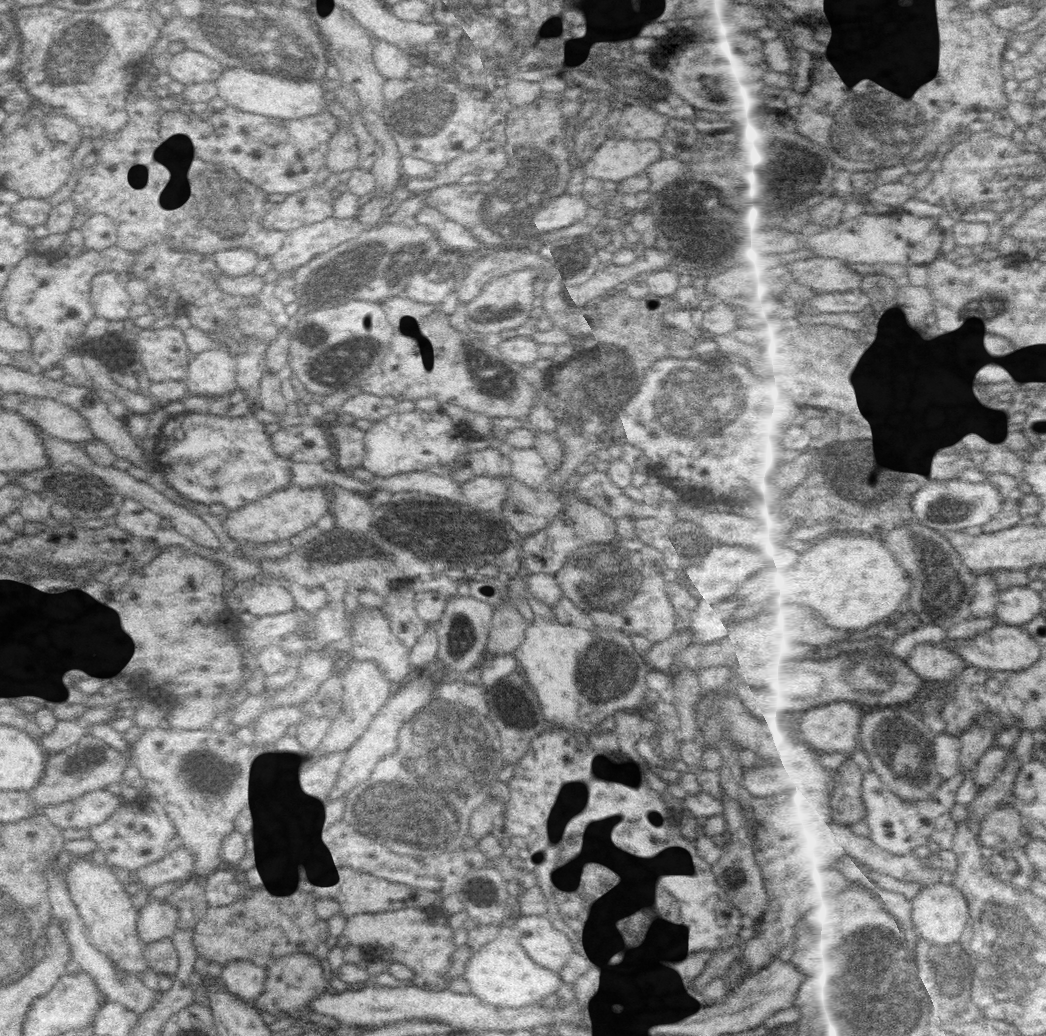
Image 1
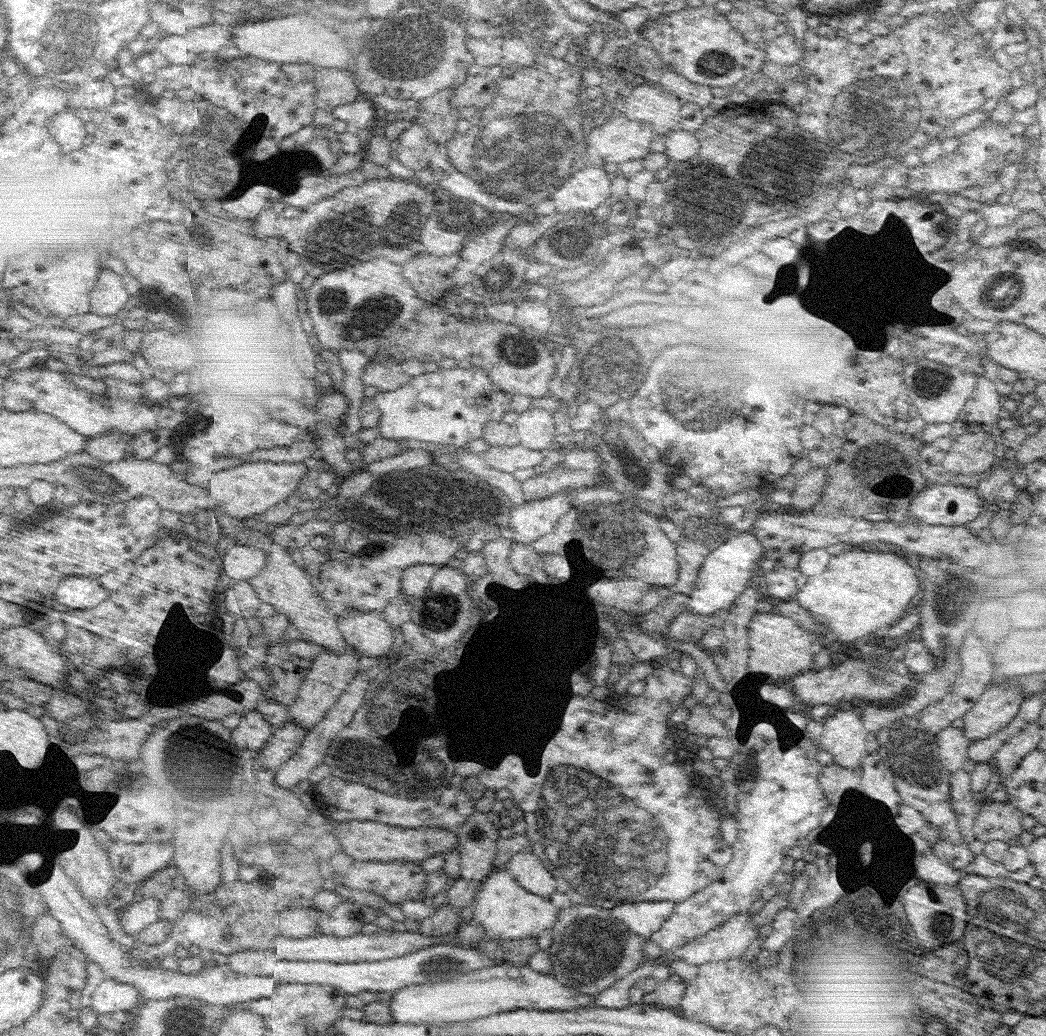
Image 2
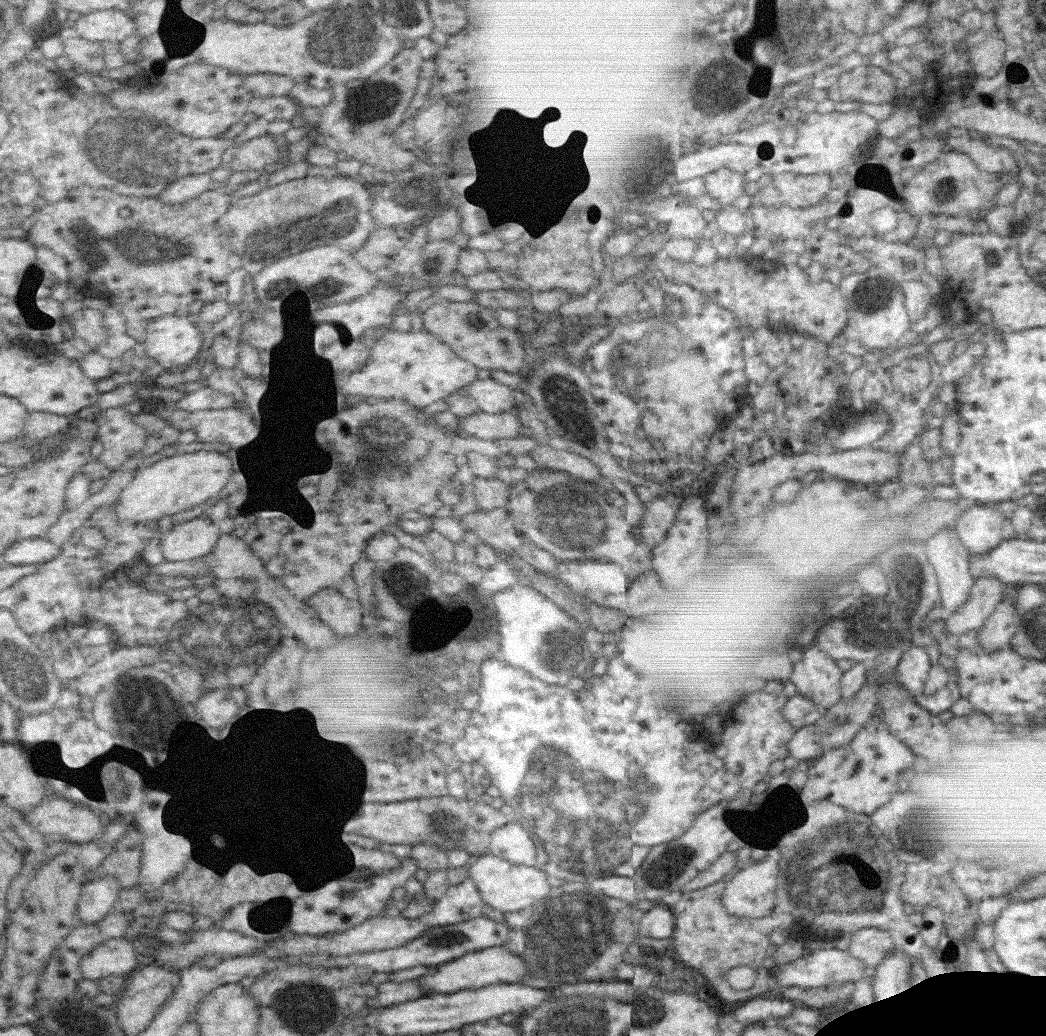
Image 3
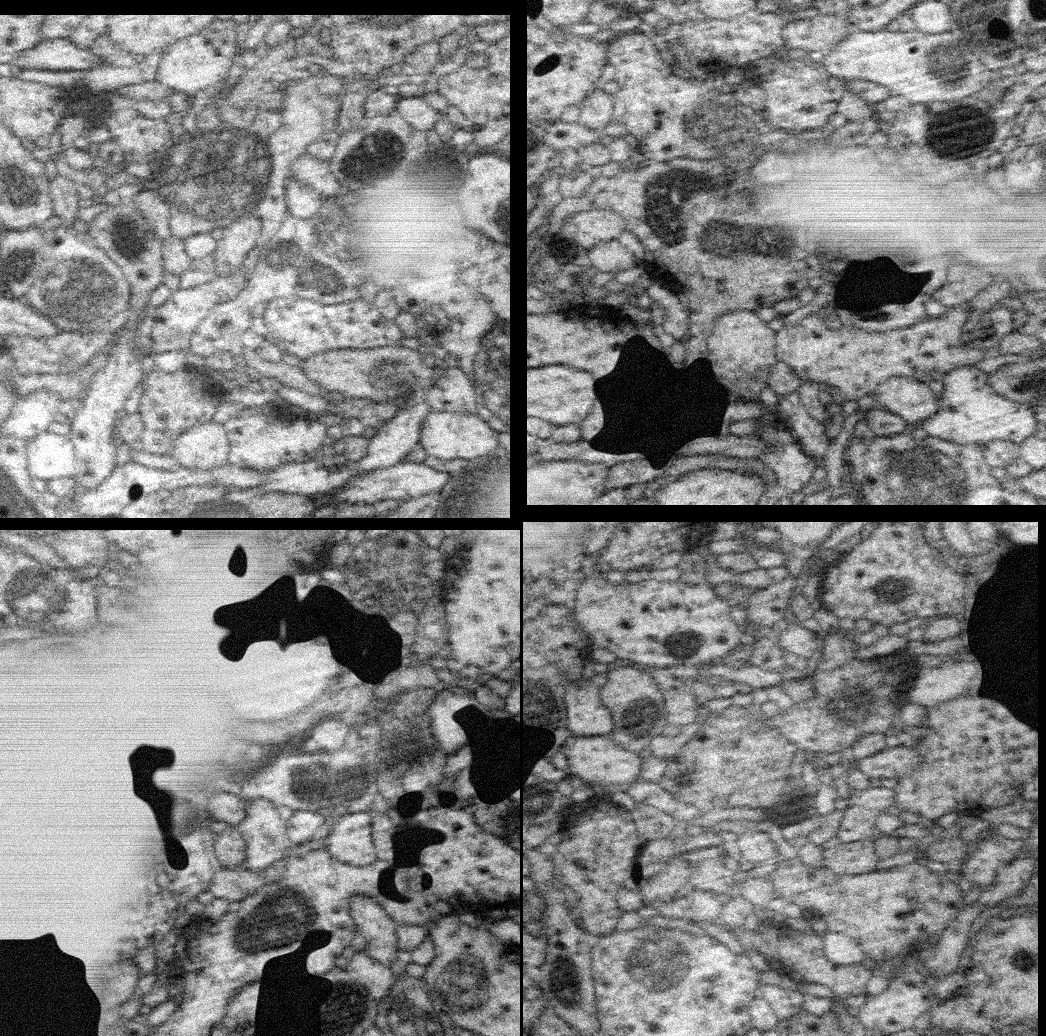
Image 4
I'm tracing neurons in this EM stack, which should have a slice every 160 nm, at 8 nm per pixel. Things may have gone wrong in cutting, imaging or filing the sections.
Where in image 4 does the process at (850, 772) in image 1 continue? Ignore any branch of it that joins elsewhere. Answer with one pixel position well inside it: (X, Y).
(229, 847)

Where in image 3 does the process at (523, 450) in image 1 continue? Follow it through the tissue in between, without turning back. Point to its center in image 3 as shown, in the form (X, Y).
(494, 397)

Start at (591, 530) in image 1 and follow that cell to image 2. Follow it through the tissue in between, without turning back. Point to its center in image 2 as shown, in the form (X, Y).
(528, 521)

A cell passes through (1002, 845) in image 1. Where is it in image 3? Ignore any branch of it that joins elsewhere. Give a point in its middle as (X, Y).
(976, 729)

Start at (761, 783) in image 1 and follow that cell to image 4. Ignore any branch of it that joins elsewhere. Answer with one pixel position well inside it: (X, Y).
(225, 807)

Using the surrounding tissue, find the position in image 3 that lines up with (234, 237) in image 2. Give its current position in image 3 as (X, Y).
(169, 245)

